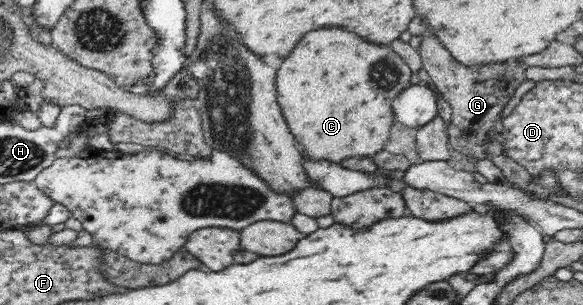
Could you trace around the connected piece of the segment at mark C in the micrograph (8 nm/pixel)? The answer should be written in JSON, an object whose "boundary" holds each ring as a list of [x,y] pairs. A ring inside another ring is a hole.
{"boundary":[[[321,26],[303,36],[276,70],[277,100],[291,132],[307,148],[307,157],[338,163],[347,157],[373,155],[381,148],[393,126],[392,100],[411,85],[411,73],[405,59],[387,44],[373,44],[347,26]]]}

